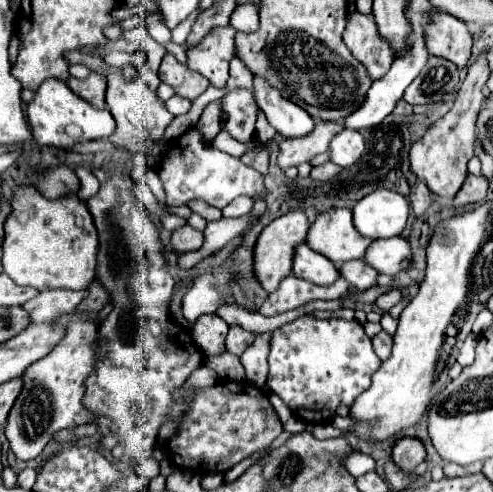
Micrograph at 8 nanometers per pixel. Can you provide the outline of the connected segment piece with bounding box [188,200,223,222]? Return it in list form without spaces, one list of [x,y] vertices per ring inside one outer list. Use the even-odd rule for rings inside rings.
[[[192,200],[188,206],[193,212],[198,213],[207,222],[219,220],[223,216],[219,209],[209,206],[202,200]]]

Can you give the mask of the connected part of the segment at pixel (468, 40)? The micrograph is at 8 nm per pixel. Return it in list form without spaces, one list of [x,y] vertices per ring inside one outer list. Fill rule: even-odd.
[[[437,12],[427,26],[427,46],[433,56],[441,56],[459,68],[465,68],[471,58],[473,34],[465,22]]]

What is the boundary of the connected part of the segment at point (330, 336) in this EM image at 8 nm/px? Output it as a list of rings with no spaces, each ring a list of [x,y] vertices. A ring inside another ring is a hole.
[[[301,316],[273,332],[269,354],[269,378],[267,386],[291,408],[295,416],[309,424],[331,424],[339,404],[353,406],[357,396],[371,384],[369,376],[377,370],[377,356],[371,348],[371,340],[357,320],[327,318],[317,320],[313,316]]]

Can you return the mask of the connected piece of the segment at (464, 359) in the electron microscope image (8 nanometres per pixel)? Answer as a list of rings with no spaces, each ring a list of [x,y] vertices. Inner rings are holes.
[[[469,334],[467,340],[465,340],[465,344],[463,344],[463,348],[461,348],[459,360],[457,360],[461,366],[469,366],[473,362],[473,358],[475,358],[475,354],[473,354],[475,344],[477,344],[477,336],[475,334]]]

